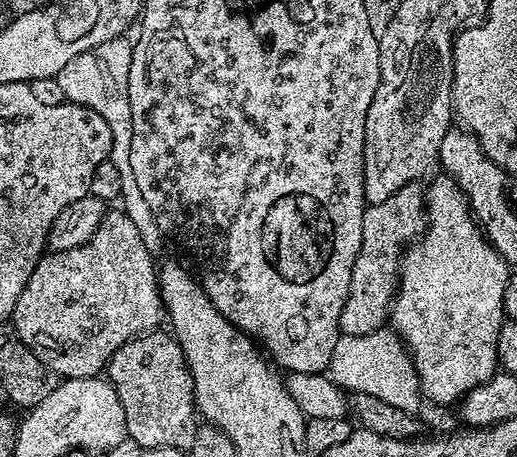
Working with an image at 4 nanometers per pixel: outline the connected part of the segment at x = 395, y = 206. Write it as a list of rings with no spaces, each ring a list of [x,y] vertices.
[[[418,183],[405,185],[396,191],[396,195],[384,199],[384,203],[366,206],[362,220],[362,246],[352,271],[348,299],[340,311],[338,328],[342,333],[368,335],[387,324],[394,294],[398,292],[398,271],[402,267],[402,255],[407,245],[419,240],[420,235],[426,232],[426,189],[420,186]]]

